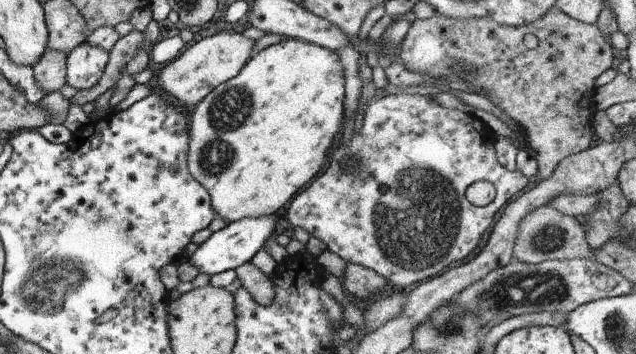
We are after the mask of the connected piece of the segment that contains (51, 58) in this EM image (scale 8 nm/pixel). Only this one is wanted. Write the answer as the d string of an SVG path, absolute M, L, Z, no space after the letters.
M46 46L42 58L34 64L32 70L34 70L36 84L46 90L47 94L50 92L56 92L60 90L66 80L67 68L67 54L62 50L52 50Z

